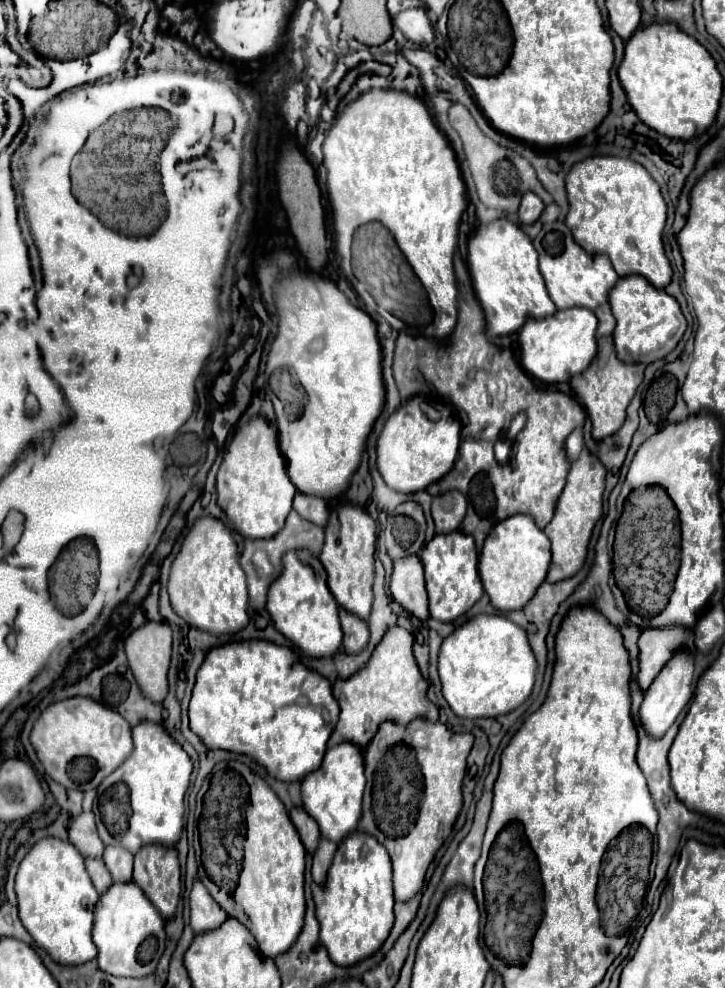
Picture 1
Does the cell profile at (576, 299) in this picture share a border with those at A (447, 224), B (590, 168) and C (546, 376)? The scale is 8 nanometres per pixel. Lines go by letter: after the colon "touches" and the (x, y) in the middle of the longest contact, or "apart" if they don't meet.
A: apart
B: touches (589, 252)
C: touches (576, 307)

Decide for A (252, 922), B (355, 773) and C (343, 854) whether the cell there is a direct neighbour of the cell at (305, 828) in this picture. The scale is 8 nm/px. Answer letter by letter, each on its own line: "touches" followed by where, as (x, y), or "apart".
A: touches (296, 830)
B: touches (313, 819)
C: apart

